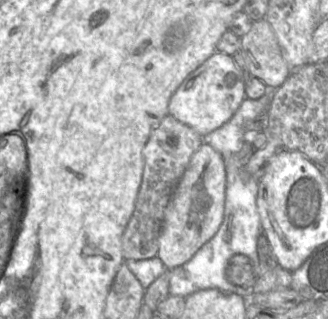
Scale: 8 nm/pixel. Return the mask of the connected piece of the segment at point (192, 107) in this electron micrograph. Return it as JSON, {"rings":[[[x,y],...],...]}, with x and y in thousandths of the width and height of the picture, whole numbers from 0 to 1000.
{"rings":[[[659,160],[579,229],[527,292],[512,357],[625,426],[695,382],[744,307],[744,254],[707,176]]]}

